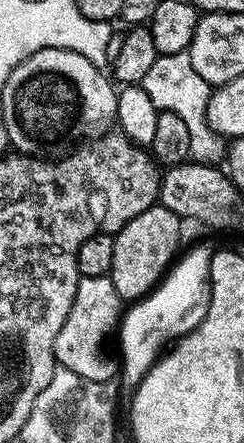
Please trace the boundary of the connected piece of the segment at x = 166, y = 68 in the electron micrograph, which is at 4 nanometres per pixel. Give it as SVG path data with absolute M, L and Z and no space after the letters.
M187 52L157 56L153 68L146 73L140 85L148 93L157 110L172 110L184 121L190 131L188 156L193 162L215 166L225 158L227 154L225 140L213 130L207 118L212 88L194 72Z

